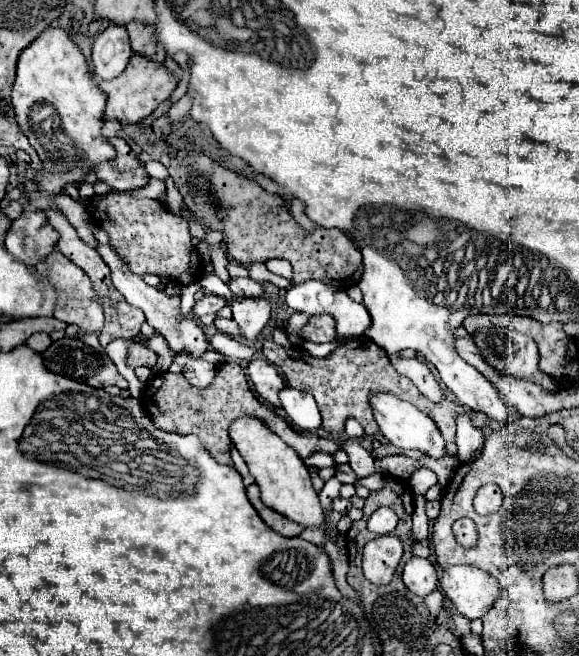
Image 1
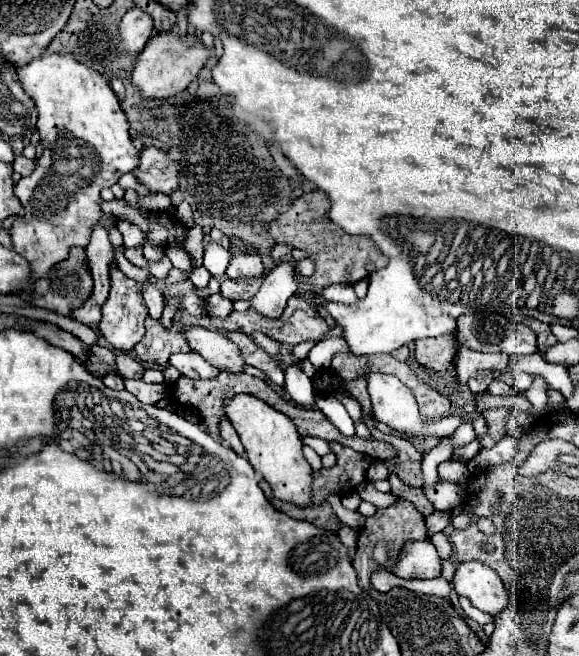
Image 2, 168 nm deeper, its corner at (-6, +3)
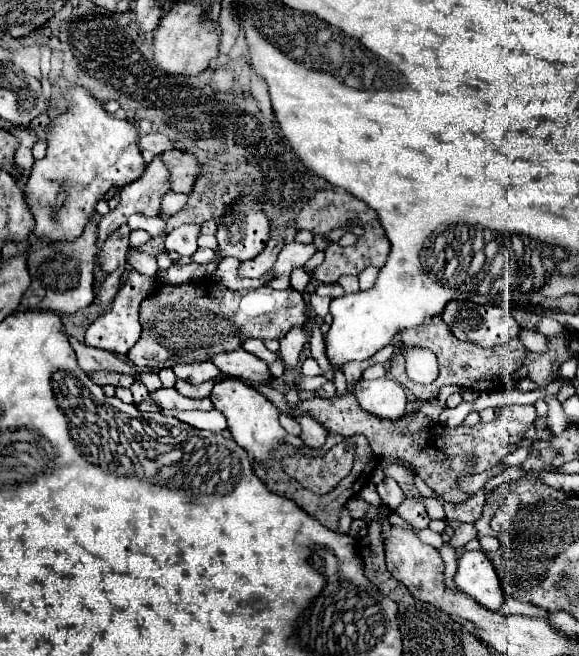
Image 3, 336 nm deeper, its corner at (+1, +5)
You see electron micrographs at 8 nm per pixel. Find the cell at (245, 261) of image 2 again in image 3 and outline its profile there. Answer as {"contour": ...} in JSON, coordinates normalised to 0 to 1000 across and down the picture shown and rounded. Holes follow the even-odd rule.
{"contour":[[[420,296],[420,299],[406,302],[392,314],[392,320],[382,326],[378,348],[375,348],[375,369],[378,369],[385,390],[402,390],[402,393],[423,399],[423,396],[440,393],[458,378],[458,372],[465,366],[465,354],[468,354],[465,332],[458,329],[447,308],[437,299]]]}

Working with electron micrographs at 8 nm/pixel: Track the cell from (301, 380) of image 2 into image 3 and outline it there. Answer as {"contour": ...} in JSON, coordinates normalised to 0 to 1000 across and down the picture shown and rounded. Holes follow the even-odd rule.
{"contour":[[[506,497],[496,506],[496,512],[485,518],[482,540],[496,558],[509,558],[516,552],[516,540],[520,540],[527,521],[534,518],[530,512],[534,512],[534,506],[527,497]]]}

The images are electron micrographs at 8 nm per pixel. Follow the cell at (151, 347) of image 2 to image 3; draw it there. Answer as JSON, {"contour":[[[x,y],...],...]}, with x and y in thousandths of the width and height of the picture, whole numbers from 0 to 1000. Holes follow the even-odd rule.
{"contour":[[[364,421],[320,433],[282,433],[240,466],[244,515],[223,534],[219,546],[237,561],[257,564],[358,552],[371,540],[413,534],[430,515],[485,518],[503,497],[527,494],[530,485],[523,482],[523,470],[527,457],[506,439],[472,442],[458,436],[447,442],[402,445]]]}

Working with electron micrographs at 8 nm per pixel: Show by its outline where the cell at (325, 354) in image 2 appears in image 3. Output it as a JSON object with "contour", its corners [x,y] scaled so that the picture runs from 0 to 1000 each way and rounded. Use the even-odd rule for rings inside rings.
{"contour":[[[530,546],[530,549],[523,552],[520,567],[523,567],[527,573],[565,573],[565,576],[575,576],[575,570],[572,570],[572,567],[558,567],[541,546]]]}

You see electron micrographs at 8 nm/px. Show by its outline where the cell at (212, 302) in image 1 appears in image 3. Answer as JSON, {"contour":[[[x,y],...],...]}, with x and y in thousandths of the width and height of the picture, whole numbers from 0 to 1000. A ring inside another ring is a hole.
{"contour":[[[478,354],[478,357],[461,369],[458,381],[454,381],[444,393],[420,399],[420,405],[416,405],[416,421],[423,421],[423,424],[447,424],[447,421],[454,421],[458,415],[465,415],[465,412],[472,409],[475,396],[478,396],[478,387],[485,384],[489,372],[492,372],[492,369],[489,369],[489,357]]]}

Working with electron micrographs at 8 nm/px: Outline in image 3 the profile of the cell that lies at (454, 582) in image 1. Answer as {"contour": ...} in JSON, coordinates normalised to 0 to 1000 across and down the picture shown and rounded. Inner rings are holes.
{"contour":[[[803,841],[793,851],[789,875],[786,875],[786,890],[796,902],[824,915],[831,924],[845,930],[862,930],[872,918],[872,902],[865,893],[865,884],[848,860],[848,854],[831,841]]]}

